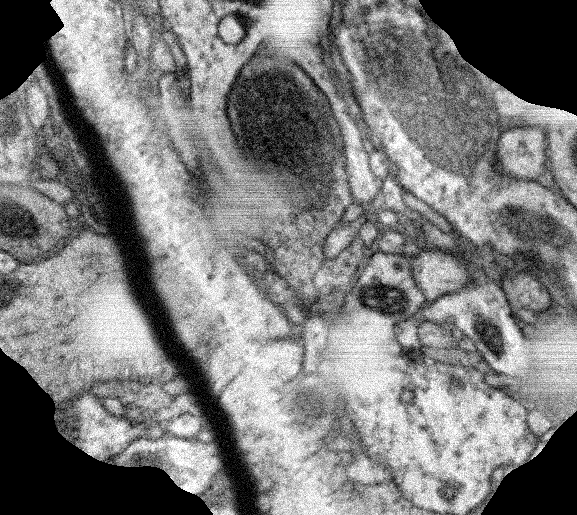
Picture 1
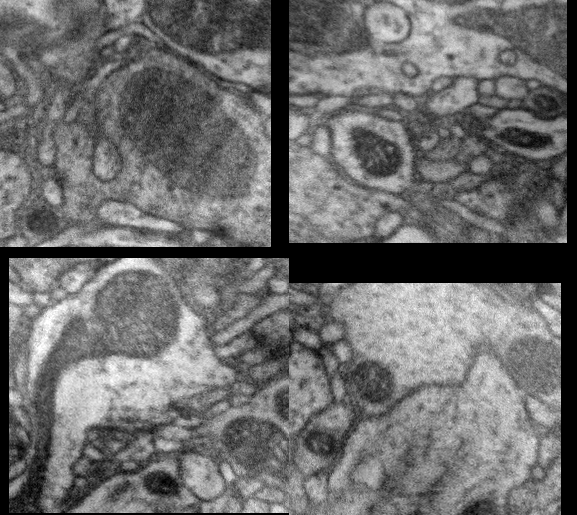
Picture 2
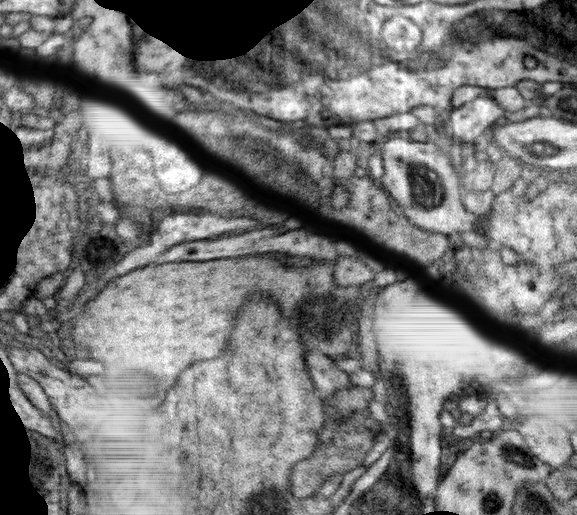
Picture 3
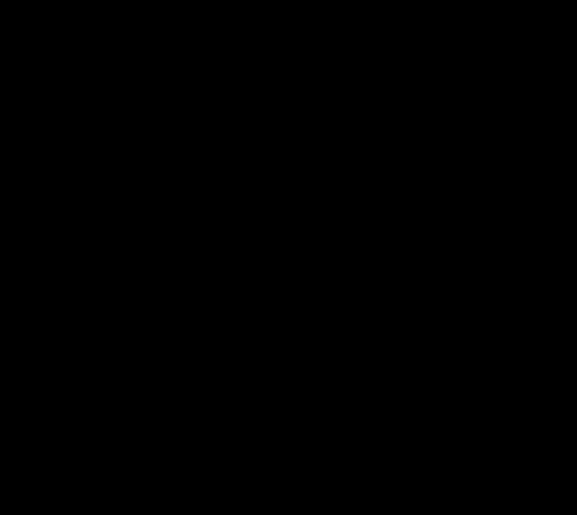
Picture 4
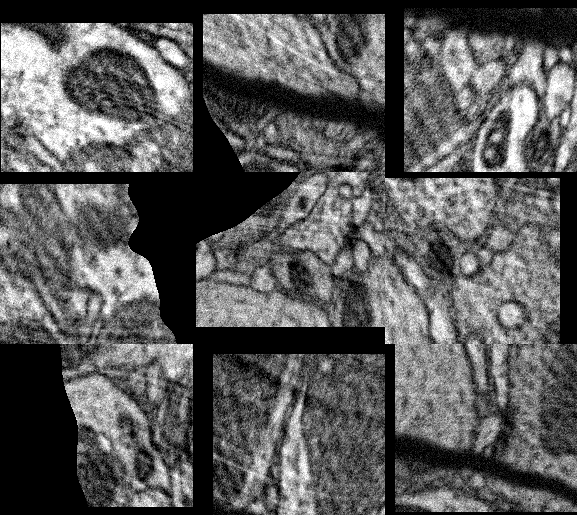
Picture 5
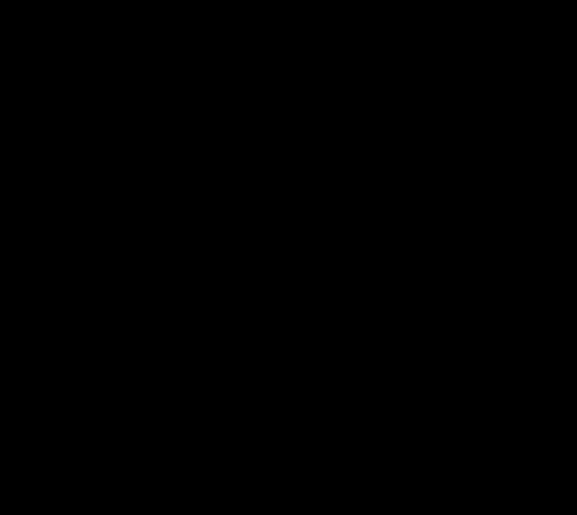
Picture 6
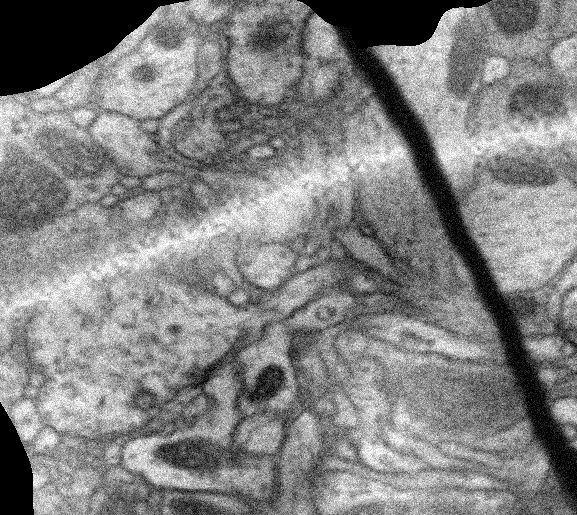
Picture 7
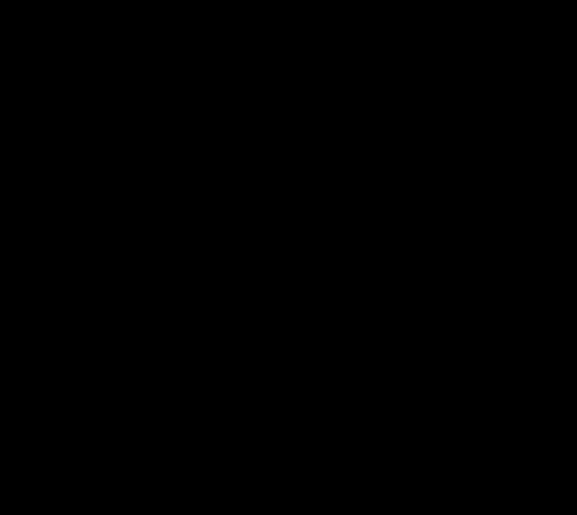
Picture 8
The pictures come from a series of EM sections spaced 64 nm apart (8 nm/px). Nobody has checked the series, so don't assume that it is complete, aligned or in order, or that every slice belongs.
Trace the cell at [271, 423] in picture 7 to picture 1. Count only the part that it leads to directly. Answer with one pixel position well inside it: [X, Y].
[437, 273]

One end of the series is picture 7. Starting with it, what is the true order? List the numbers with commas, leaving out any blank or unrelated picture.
7, 1, 3, 2, 5

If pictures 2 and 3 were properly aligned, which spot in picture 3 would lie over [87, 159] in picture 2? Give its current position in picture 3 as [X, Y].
[146, 173]

